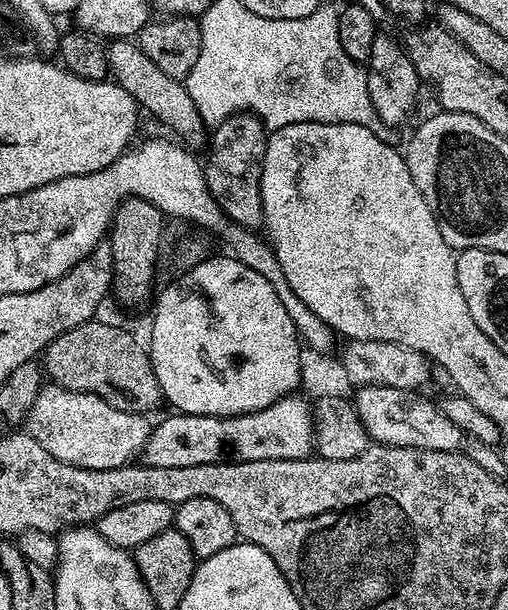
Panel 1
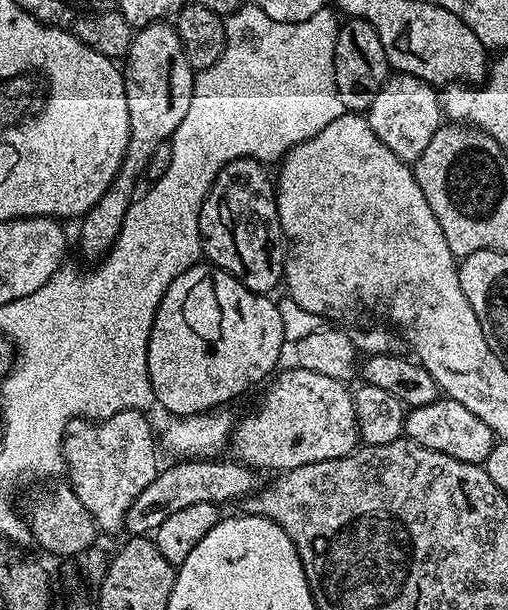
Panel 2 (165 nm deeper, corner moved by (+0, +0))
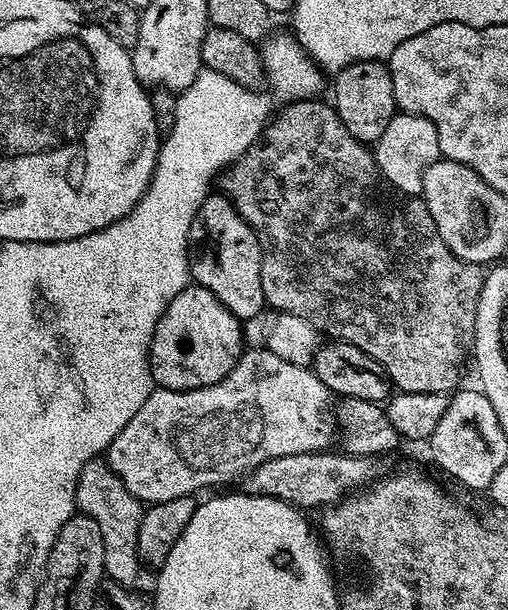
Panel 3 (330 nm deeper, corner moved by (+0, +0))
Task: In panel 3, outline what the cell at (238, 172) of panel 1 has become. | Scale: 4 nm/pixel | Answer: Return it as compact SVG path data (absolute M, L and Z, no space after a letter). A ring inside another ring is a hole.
M210 194L198 206L198 214L188 235L188 270L199 287L210 290L210 294L214 294L214 298L218 298L218 302L222 302L222 306L242 322L265 311L262 250L256 231L223 194Z

